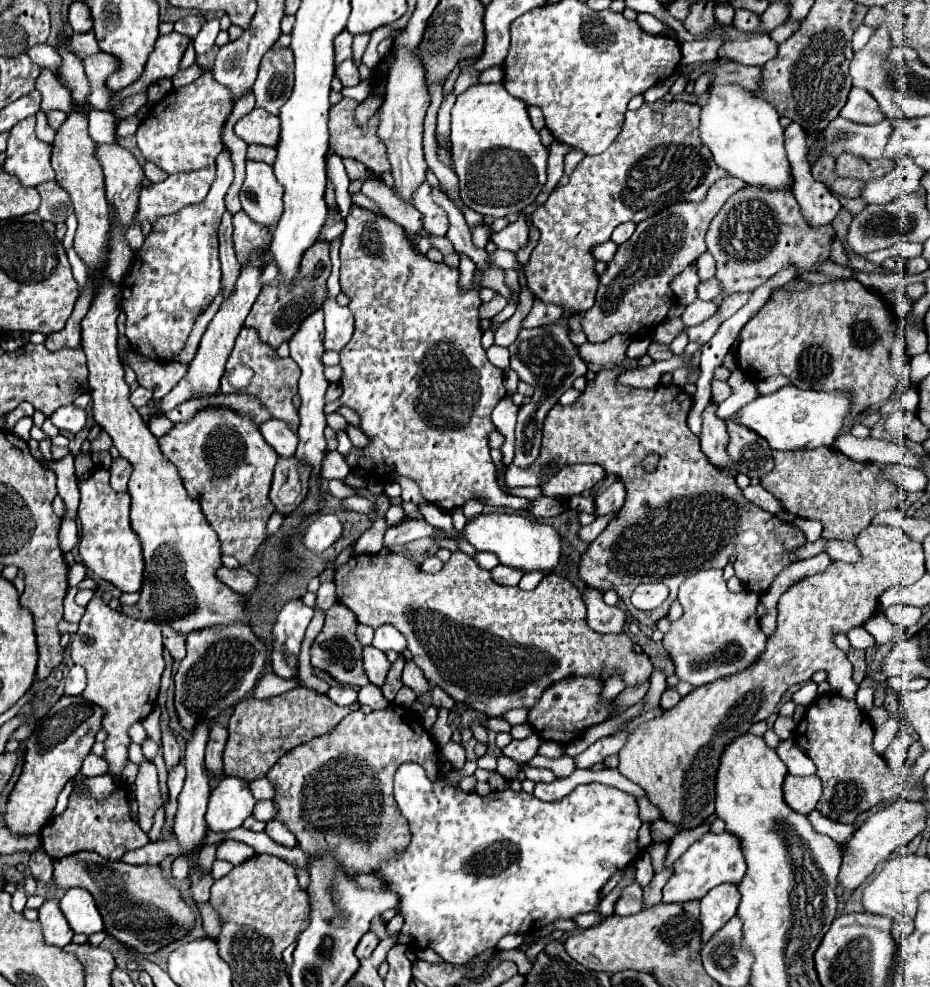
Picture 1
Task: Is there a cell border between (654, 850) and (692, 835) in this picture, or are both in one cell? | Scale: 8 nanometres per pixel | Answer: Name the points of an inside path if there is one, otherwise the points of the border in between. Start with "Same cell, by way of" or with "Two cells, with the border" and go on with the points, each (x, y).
Two cells, with the border (664, 869), (665, 859), (668, 850), (667, 843)

